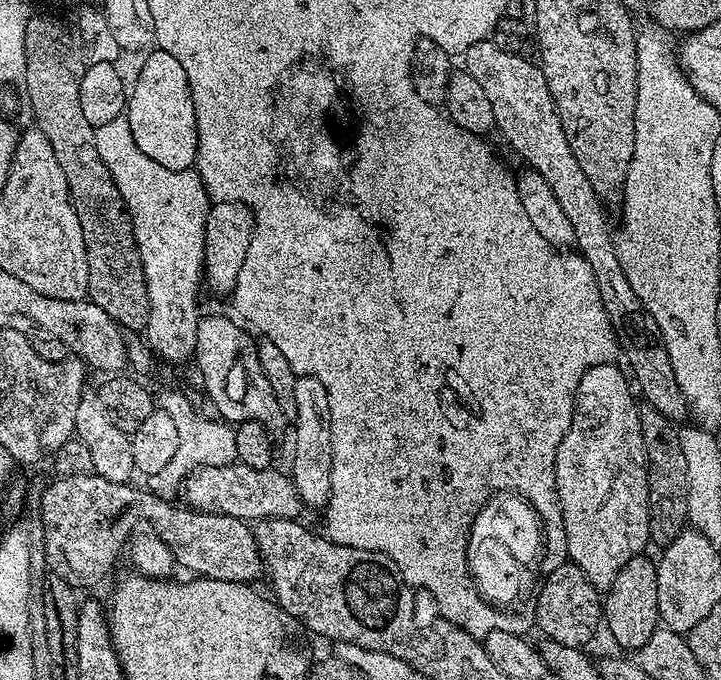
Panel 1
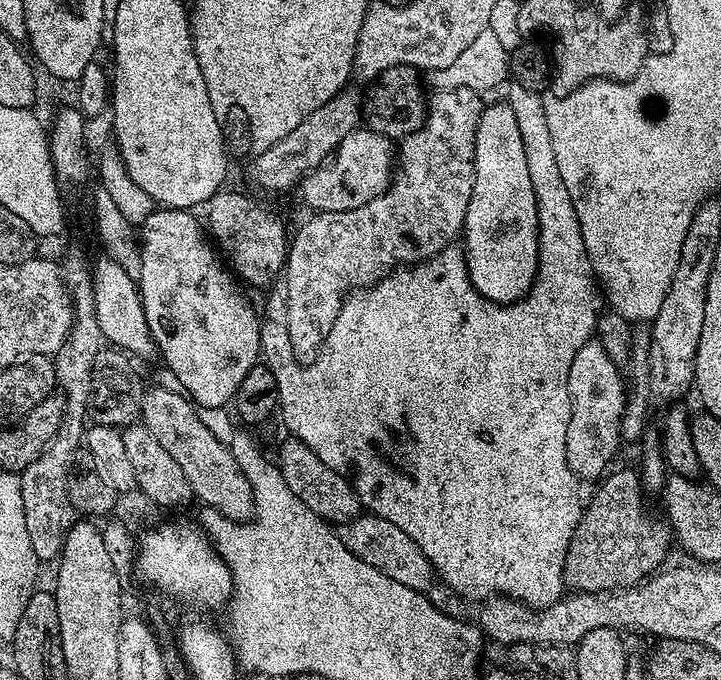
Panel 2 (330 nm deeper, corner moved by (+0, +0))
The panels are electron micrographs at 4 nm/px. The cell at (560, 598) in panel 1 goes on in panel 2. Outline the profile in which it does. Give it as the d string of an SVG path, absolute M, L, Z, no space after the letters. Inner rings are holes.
M620 468L615 472L615 470L609 471L607 475L599 481L596 493L592 496L592 501L587 501L586 507L580 513L580 521L578 526L574 530L574 538L570 538L570 550L566 554L566 566L564 567L564 583L573 593L577 592L619 592L625 588L634 588L638 584L644 583L645 580L649 579L661 567L660 564L668 556L668 547L673 547L674 536L670 531L669 525L665 523L663 519L656 520L652 524L650 517L644 513L644 499L646 499L646 493L644 490L644 485L640 483L640 473L639 471L633 470L632 472L628 468Z

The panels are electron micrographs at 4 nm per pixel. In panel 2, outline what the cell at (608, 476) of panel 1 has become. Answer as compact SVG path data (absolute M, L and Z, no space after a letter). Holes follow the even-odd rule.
M589 342L584 344L581 350L578 350L578 354L574 354L574 363L570 365L570 378L568 379L568 393L570 394L570 406L572 407L572 413L570 414L570 426L566 426L566 462L570 466L570 470L575 472L577 477L581 481L587 482L587 480L593 480L593 482L599 481L601 477L609 471L612 459L616 456L616 451L619 450L620 444L622 445L622 433L620 430L620 423L622 422L622 414L624 413L624 397L626 395L626 380L620 377L621 369L614 362L610 362L610 357L604 348L598 342Z

